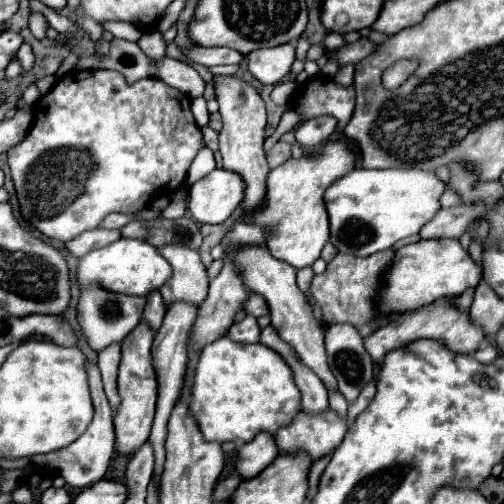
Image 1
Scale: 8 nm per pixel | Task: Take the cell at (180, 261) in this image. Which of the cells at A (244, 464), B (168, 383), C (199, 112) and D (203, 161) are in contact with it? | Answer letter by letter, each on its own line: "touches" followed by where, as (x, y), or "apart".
A: apart
B: touches (183, 300)
C: apart
D: apart

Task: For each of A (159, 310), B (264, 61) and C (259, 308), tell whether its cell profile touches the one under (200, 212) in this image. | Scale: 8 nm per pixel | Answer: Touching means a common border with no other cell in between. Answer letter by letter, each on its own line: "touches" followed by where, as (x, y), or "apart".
A: apart
B: apart
C: apart

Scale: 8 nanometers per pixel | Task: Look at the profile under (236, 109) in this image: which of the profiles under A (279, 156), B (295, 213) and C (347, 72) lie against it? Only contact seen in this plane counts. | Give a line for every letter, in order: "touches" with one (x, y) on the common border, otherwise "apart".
A: touches (267, 162)
B: touches (263, 196)
C: apart

